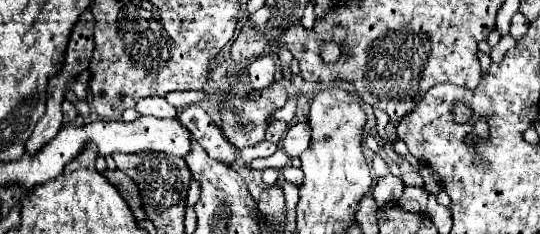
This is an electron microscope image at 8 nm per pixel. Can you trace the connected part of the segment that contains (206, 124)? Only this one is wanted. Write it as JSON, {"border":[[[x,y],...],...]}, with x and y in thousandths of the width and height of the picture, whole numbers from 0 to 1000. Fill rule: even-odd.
{"border":[[[352,449],[341,474],[333,474],[330,509],[341,526],[341,543],[348,543],[348,560],[356,560],[356,585],[378,628],[378,645],[385,645],[385,662],[422,714],[437,705],[437,628],[430,628],[407,543],[393,517],[393,500],[370,457],[370,449]]]}

